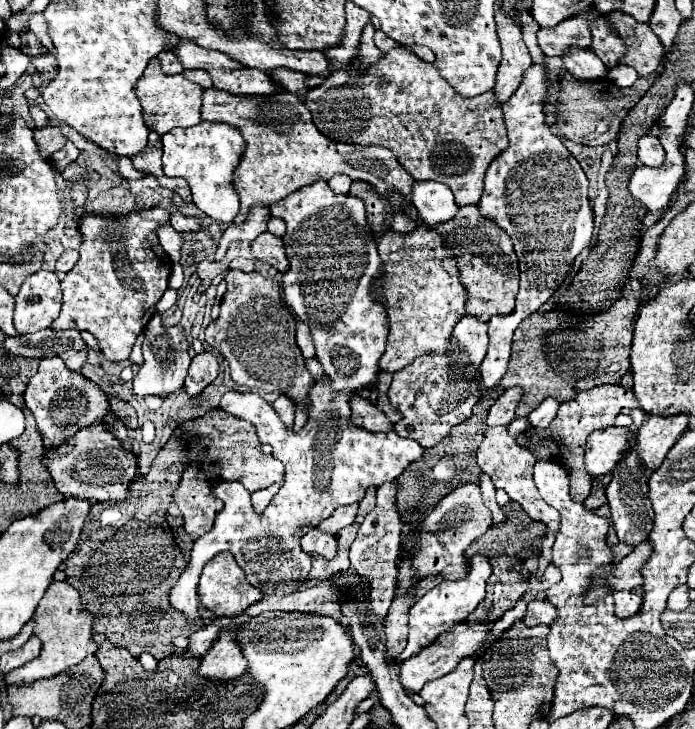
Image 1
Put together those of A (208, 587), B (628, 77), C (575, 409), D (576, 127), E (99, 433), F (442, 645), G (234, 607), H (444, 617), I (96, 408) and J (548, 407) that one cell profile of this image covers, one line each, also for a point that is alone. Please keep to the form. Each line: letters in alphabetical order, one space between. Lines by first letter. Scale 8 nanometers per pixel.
A G
B
C
D
E
F
H
I
J

